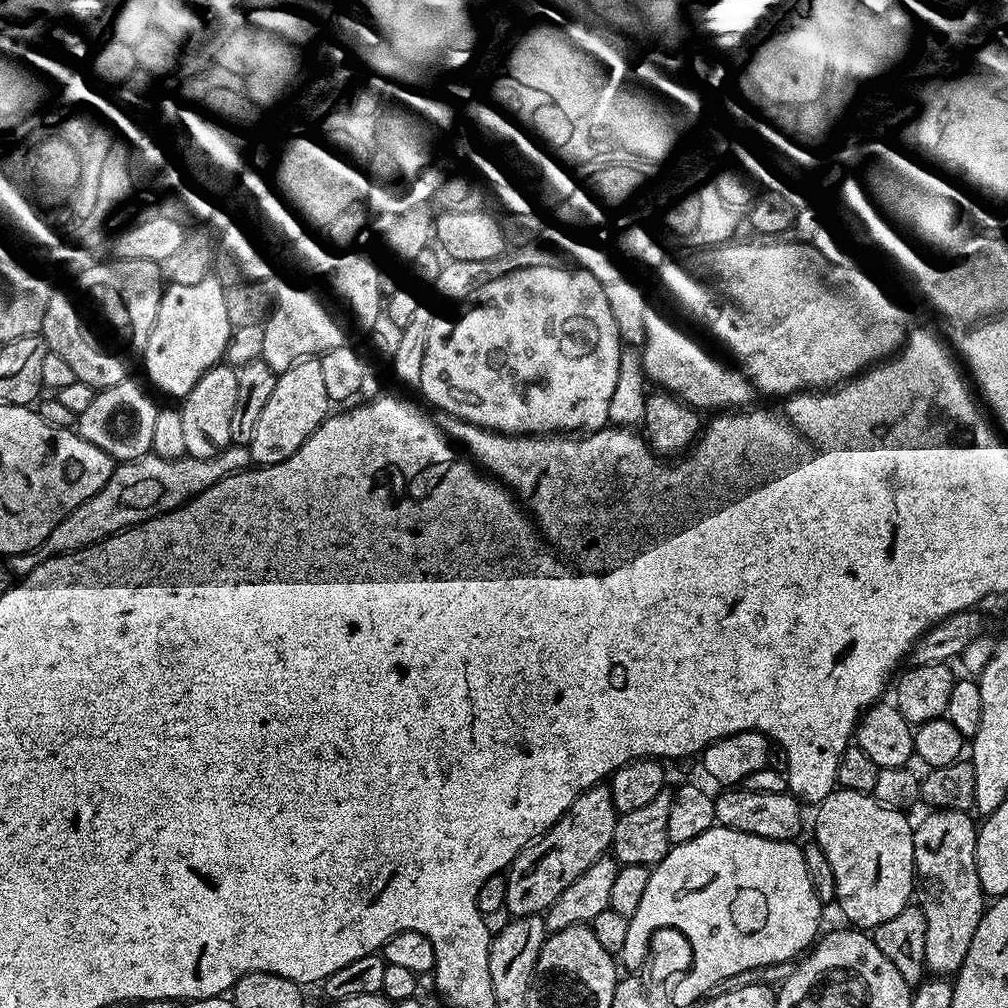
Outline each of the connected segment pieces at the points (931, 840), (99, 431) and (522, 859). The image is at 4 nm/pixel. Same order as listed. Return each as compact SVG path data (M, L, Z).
M939 802L929 805L915 817L916 824L914 820L911 825L916 855L914 904L922 918L926 918L924 979L938 983L935 984L938 986L944 986L940 985L944 983L951 986L962 970L962 962L966 962L966 954L970 954L970 942L974 942L974 934L978 934L978 926L982 926L986 911L986 901L980 893L976 863L972 857L976 850L978 820L967 808Z
M134 375L118 386L93 395L90 406L86 406L86 410L75 417L75 439L104 457L113 469L143 464L150 457L154 426L158 423L161 407L162 401L154 394L143 375Z
M601 774L592 777L587 784L581 785L579 791L572 796L572 800L566 806L566 810L558 819L536 835L532 840L516 851L506 868L506 900L512 903L513 909L539 909L552 903L552 899L571 882L576 875L589 862L606 847L609 847L617 839L622 813L618 806L618 800L614 798L614 782L612 776Z

